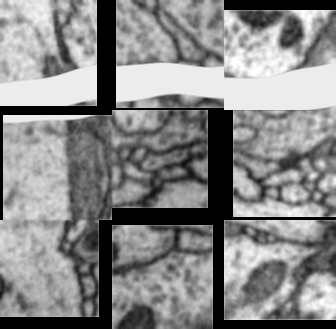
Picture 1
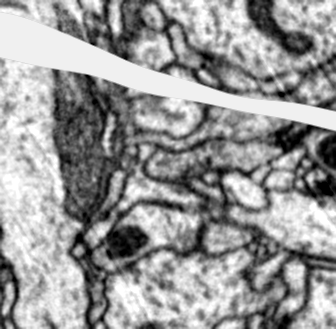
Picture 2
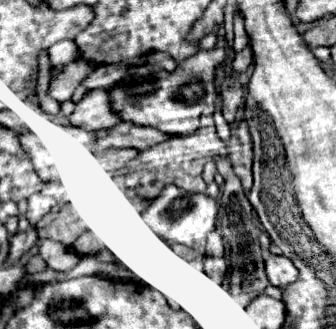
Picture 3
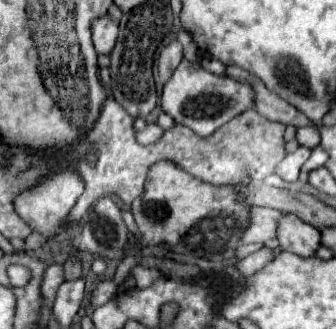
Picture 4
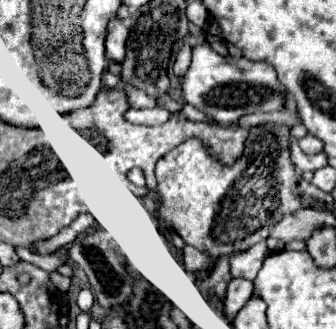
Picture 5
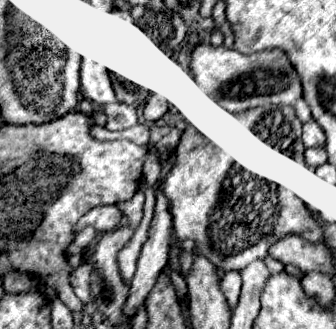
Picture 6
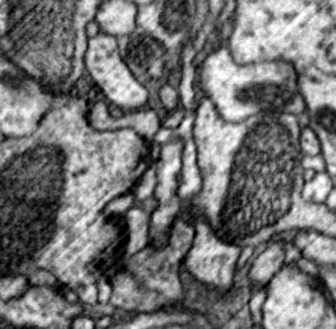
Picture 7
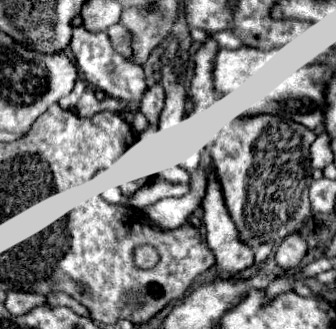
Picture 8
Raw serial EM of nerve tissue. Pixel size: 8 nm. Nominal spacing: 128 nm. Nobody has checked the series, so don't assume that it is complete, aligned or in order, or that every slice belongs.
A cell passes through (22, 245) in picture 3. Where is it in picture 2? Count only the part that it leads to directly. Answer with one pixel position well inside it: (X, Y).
(293, 158)

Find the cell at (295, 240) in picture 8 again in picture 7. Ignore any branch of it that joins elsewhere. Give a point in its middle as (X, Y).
(264, 268)

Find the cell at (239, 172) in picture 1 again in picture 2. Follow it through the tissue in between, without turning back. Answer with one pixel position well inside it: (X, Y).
(238, 188)

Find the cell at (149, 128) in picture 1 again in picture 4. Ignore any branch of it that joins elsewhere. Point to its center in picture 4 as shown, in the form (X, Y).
(196, 98)

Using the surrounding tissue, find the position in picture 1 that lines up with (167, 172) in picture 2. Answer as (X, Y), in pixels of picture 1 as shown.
(155, 171)

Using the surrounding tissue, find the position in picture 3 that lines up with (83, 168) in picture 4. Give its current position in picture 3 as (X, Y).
(261, 130)

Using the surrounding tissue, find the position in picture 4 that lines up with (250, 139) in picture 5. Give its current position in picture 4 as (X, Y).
(243, 144)

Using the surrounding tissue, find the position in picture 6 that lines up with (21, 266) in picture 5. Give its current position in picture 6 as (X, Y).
(16, 278)

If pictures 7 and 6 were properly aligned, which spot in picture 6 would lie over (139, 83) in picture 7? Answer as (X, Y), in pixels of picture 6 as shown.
(129, 97)

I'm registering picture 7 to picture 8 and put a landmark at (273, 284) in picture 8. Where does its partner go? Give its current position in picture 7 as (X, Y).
(264, 269)

